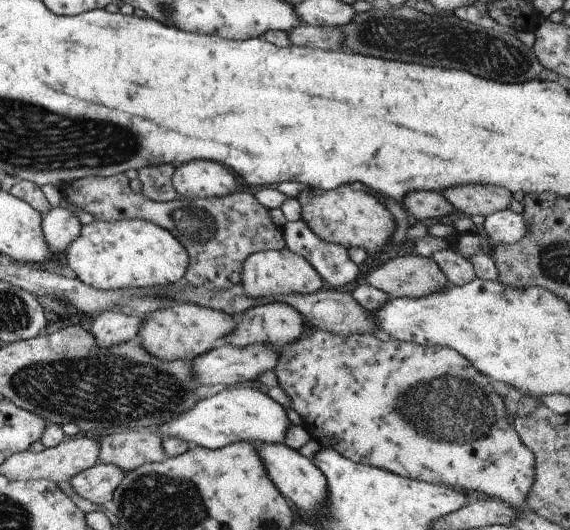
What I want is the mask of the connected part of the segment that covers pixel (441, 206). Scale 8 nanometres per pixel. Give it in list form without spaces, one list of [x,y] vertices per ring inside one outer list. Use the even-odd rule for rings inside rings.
[[[421,191],[421,193],[409,195],[405,198],[405,207],[418,221],[441,219],[456,211],[446,197],[443,197],[441,193],[431,193],[431,191]]]

